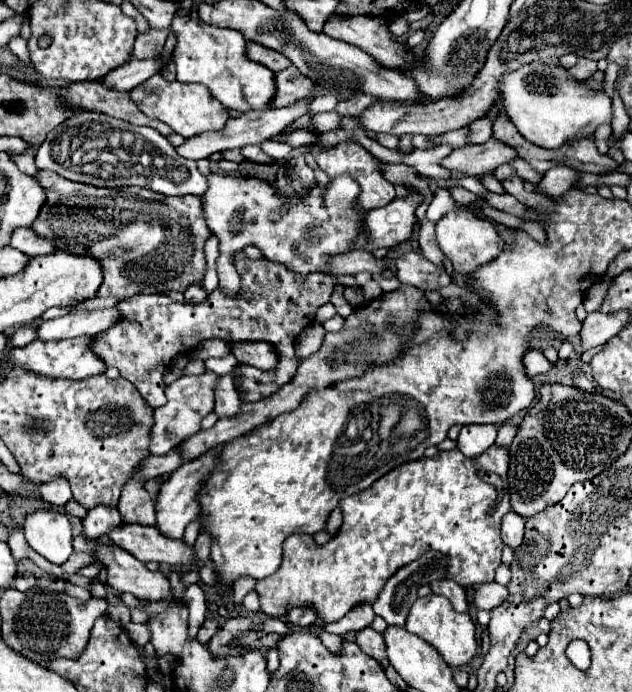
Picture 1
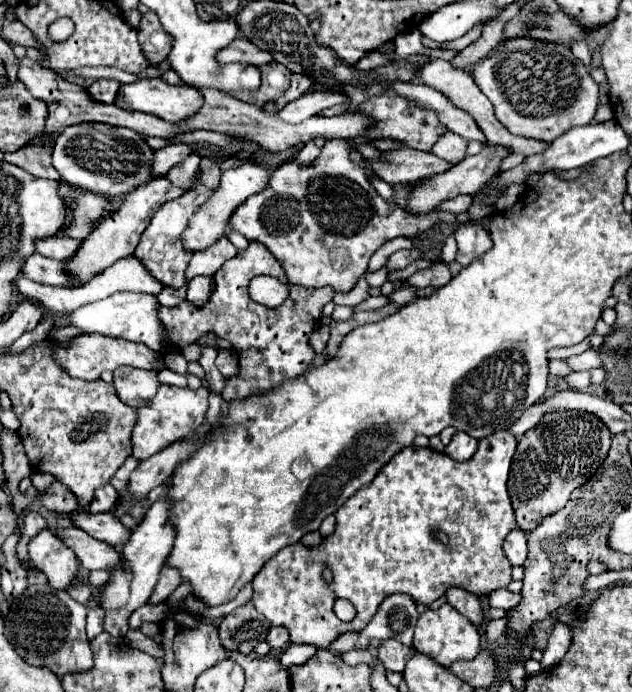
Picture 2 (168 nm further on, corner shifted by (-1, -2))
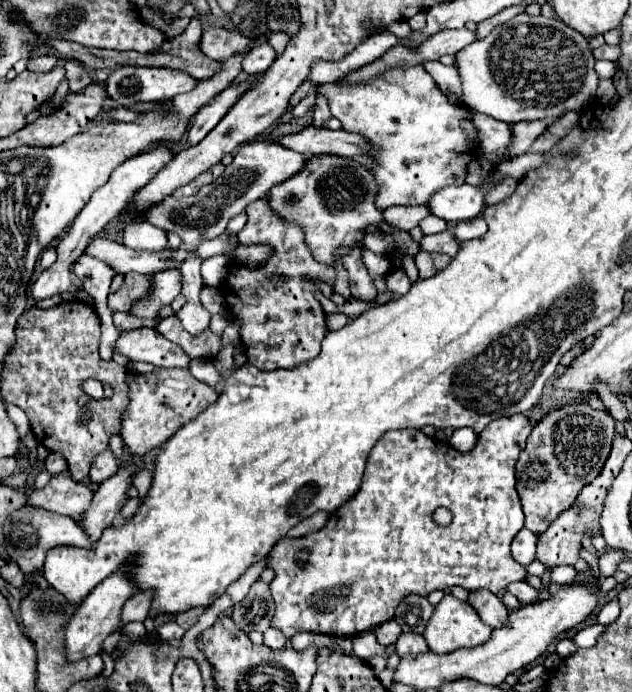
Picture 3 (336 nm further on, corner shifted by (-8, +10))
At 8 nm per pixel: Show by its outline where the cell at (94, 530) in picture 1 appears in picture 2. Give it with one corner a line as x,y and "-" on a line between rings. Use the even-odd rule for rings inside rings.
103,486
103,488
97,488
95,490
95,500
91,502
89,506
89,512
91,514
99,514
99,512
111,512
113,506
117,502
117,492
113,486

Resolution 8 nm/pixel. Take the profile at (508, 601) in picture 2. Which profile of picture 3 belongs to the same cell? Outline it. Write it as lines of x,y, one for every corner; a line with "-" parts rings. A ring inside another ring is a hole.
520,580
520,582
512,582
508,586
508,590
520,600
520,604
534,604
534,602
540,602
540,592
534,590
526,580

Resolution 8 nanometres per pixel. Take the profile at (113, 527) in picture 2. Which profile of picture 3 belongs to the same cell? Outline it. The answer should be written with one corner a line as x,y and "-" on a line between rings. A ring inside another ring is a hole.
64,470
62,474
52,476
50,482
40,490
26,488
24,496
26,496
26,504
32,508
50,510
76,520
82,518
94,494
88,490
86,484
74,482
70,478
70,472

